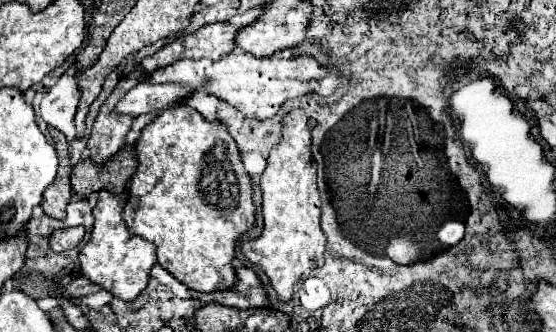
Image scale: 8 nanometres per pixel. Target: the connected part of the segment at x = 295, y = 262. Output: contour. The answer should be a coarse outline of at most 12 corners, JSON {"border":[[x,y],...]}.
{"border":[[307,116],[283,118],[241,246],[281,302],[325,262]]}

